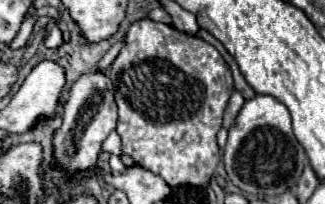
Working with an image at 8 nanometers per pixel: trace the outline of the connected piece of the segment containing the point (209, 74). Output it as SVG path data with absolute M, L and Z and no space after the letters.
M142 18L130 24L124 46L106 76L114 80L114 100L118 106L116 132L122 138L122 154L132 156L138 166L162 176L172 188L206 188L220 162L216 134L222 128L222 114L234 90L232 72L220 52L200 36L190 36L174 26Z

